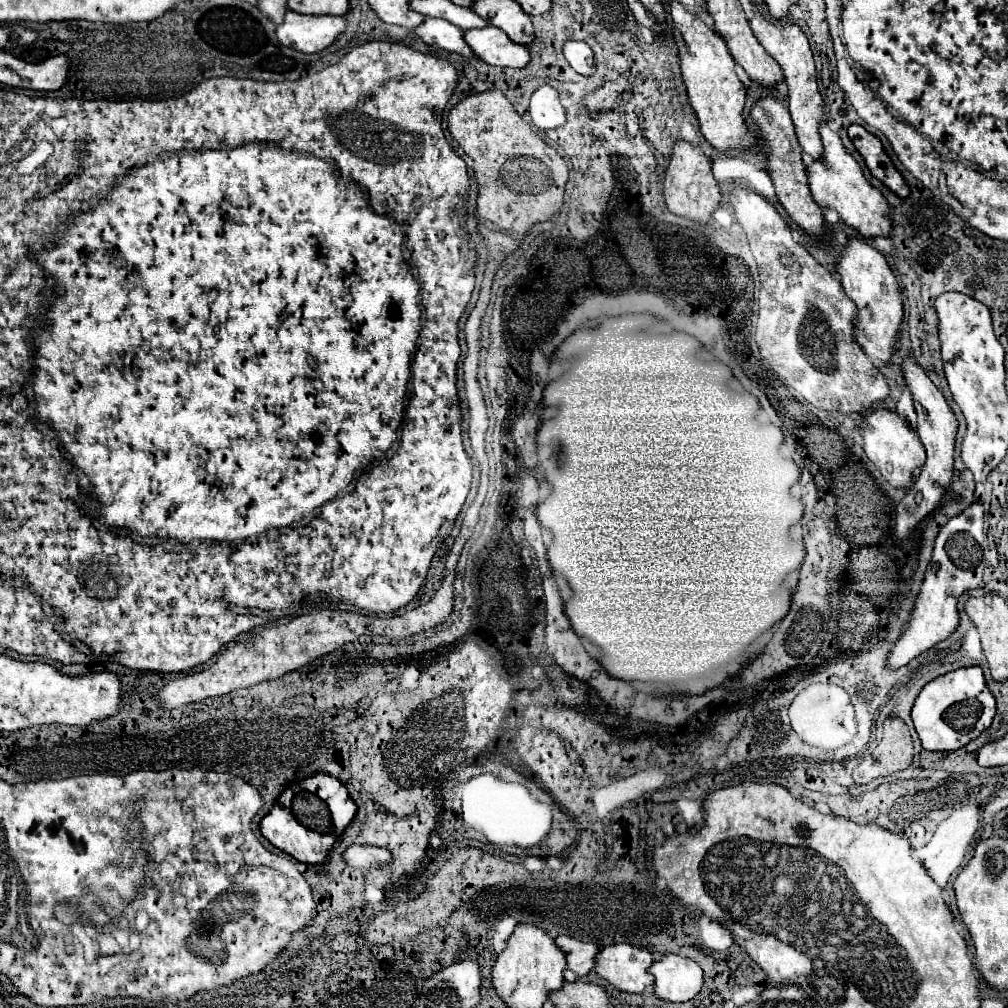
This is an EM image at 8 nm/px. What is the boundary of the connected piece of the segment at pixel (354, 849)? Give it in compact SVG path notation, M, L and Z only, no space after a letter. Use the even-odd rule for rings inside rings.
M349 845L343 851L343 861L349 867L379 867L383 863L387 863L391 859L391 855L385 849L377 849L377 847L369 847L369 845Z

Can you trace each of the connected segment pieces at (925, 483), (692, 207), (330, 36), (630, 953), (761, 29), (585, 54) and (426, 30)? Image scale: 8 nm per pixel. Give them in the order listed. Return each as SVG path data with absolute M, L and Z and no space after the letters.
M911 355L903 359L903 379L905 379L905 385L911 391L911 397L913 397L913 407L917 411L917 433L921 437L921 443L923 443L925 451L927 451L927 461L921 467L919 477L913 481L913 487L907 489L905 497L897 505L895 533L901 539L907 537L909 531L925 515L929 515L939 505L941 497L945 495L945 491L947 491L947 487L951 483L951 475L953 475L953 443L955 443L955 433L957 433L955 413L949 409L949 405L947 405L945 397L941 395L941 391L933 385L933 381L927 377L923 367L919 367L915 357L911 357Z
M683 139L675 141L673 153L669 157L669 167L665 171L665 183L663 183L663 195L667 209L675 215L683 215L687 219L707 223L713 211L717 209L721 201L719 185L711 173L711 159L701 151L699 145L687 143Z
M287 11L283 23L277 25L275 33L279 43L297 49L301 53L317 53L329 47L345 31L343 17L319 17L299 15Z
M615 943L599 951L595 971L621 991L643 993L653 985L653 975L649 975L651 963L651 951L629 943Z
M751 1L751 11L753 17L749 19L749 25L755 33L755 37L759 39L759 43L767 49L767 53L781 65L783 75L785 75L785 83L789 87L789 113L795 125L795 133L799 139L799 145L803 147L803 151L807 155L811 155L813 159L819 159L823 153L823 145L821 145L821 137L819 137L819 123L823 121L823 99L817 87L817 77L815 77L815 61L811 55L811 47L807 41L807 35L801 31L801 27L793 21L793 19L771 19L765 17L759 7Z
M565 41L563 55L567 63L581 75L593 75L593 51L585 41Z
M425 17L423 23L415 29L415 33L423 39L427 45L435 45L439 49L445 49L449 53L459 53L465 57L471 57L471 49L467 47L463 39L463 29L451 25L445 19L435 19L435 17Z

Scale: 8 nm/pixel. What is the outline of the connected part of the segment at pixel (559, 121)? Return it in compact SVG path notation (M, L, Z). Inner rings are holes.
M541 85L529 101L529 117L539 129L555 129L565 123L565 109L559 103L559 95L553 87Z

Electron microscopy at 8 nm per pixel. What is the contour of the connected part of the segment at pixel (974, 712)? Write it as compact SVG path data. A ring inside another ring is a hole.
M979 665L961 667L929 681L915 699L911 719L927 751L955 751L979 737L995 717L995 697L991 695Z

